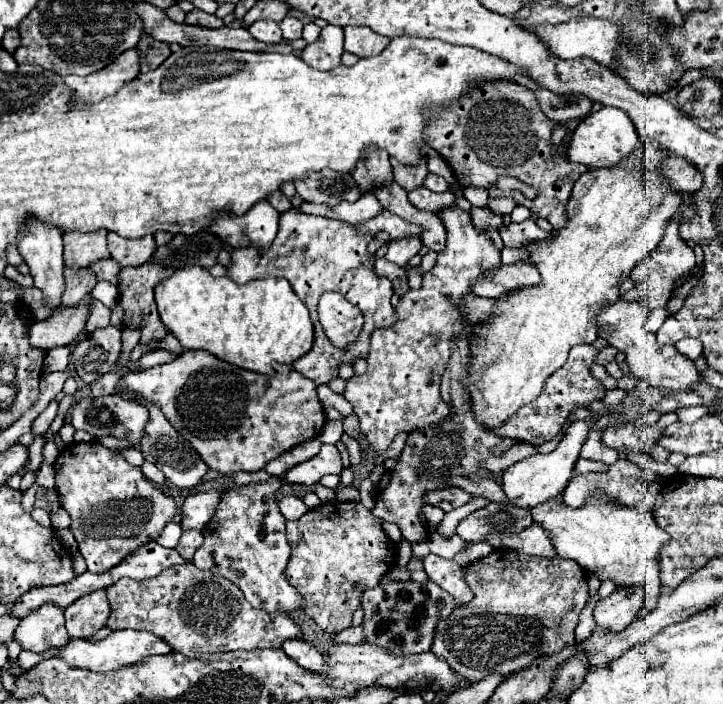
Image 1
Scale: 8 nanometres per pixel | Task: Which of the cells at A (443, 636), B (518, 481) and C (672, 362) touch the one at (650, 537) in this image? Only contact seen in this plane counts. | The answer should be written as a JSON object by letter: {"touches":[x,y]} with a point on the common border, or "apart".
{"A":{"touches":[574,561]},"B":{"touches":[545,501]},"C":"apart"}

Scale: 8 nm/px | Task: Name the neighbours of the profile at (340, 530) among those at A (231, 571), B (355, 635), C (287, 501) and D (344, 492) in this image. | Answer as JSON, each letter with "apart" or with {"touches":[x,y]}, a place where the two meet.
{"A":{"touches":[286,568]},"B":{"touches":[342,630]},"C":{"touches":[299,517]},"D":{"touches":[348,500]}}

